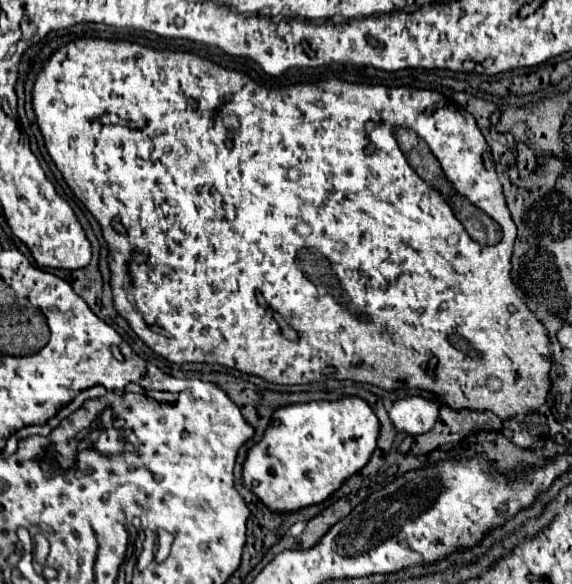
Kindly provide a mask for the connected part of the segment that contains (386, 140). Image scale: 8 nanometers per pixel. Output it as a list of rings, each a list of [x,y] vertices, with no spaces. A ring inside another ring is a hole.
[[[81,38],[57,50],[39,72],[33,86],[33,108],[47,152],[51,154],[55,166],[73,194],[101,224],[103,238],[107,240],[111,254],[121,254],[127,260],[129,282],[125,284],[121,278],[111,278],[115,310],[129,322],[135,334],[163,358],[175,364],[217,362],[227,368],[257,374],[275,384],[309,384],[327,378],[377,384],[385,390],[405,388],[405,384],[409,384],[407,388],[421,388],[437,394],[455,410],[491,410],[501,418],[539,410],[545,404],[551,364],[549,338],[535,314],[515,294],[515,284],[509,276],[509,260],[517,228],[513,226],[495,166],[491,162],[491,152],[485,152],[487,144],[475,118],[443,94],[411,86],[387,88],[349,84],[335,78],[317,84],[263,88],[247,74],[225,70],[189,52],[161,52],[128,41]],[[397,128],[409,128],[423,138],[453,188],[499,222],[503,238],[495,246],[481,246],[475,242],[453,216],[447,200],[415,174],[397,144]],[[275,312],[279,312],[301,334],[299,342],[287,340],[281,334],[281,328],[273,318]]]

